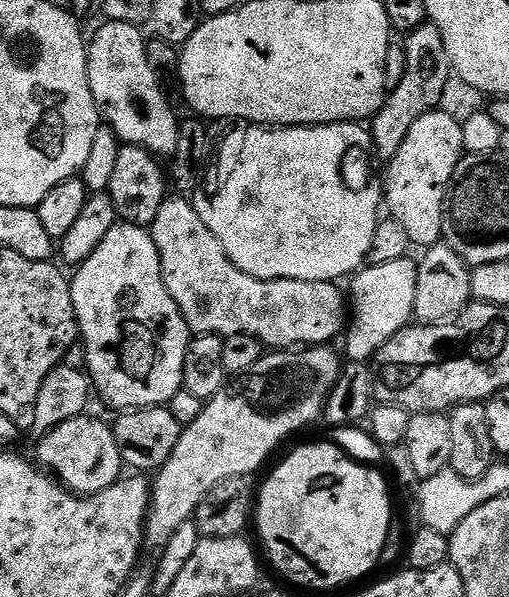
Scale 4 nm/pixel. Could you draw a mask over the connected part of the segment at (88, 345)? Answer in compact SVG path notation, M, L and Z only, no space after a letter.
M120 221L112 229L108 229L108 237L104 237L104 241L100 241L100 245L96 245L96 253L92 253L92 257L88 257L88 261L81 263L75 271L78 272L72 275L70 292L72 293L74 312L78 318L78 334L86 349L86 371L89 374L93 390L97 394L98 391L102 394L102 399L108 406L118 407L117 410L119 412L132 411L140 407L161 407L169 404L170 400L176 397L178 391L183 390L184 361L190 348L192 332L184 321L176 301L172 301L172 297L164 285L160 253L156 249L154 238L151 237L149 230L144 227L138 227L134 223Z

